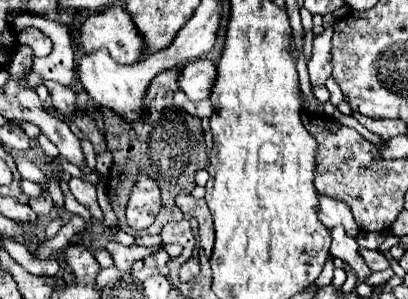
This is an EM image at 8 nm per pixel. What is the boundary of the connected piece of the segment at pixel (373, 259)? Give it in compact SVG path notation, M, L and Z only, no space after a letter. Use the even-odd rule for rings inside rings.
M360 248L360 254L364 256L364 260L368 260L368 266L372 268L372 272L390 268L390 260L388 260L382 252L378 252L378 250L366 250L366 248Z

